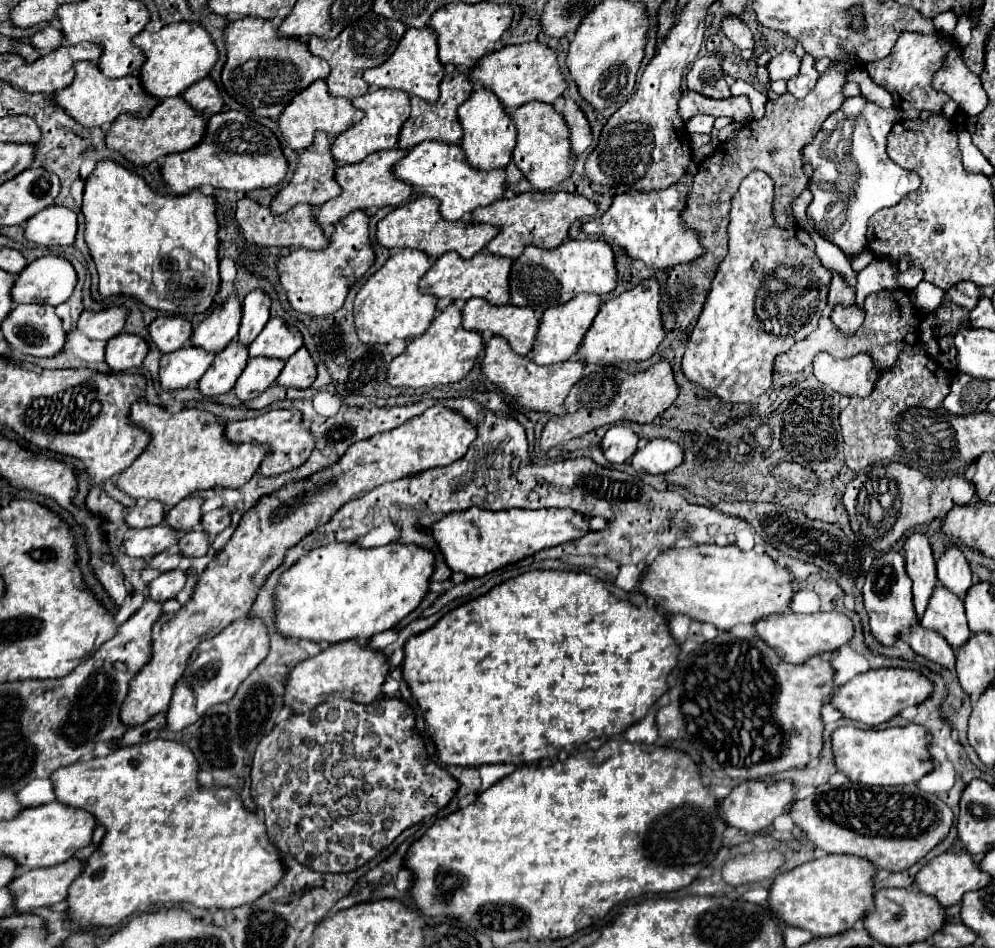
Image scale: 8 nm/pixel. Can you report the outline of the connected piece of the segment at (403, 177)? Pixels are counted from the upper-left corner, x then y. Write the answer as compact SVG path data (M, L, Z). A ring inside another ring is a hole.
M422 142L412 148L402 160L392 166L392 174L396 180L410 184L414 192L432 196L440 202L440 214L444 220L456 222L472 214L476 208L488 206L494 200L502 198L506 190L506 172L476 172L464 166L464 156L460 156L460 146L452 144L436 144Z

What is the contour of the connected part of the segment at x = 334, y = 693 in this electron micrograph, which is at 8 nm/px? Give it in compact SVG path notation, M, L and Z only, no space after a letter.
M344 642L324 648L314 658L300 662L284 684L284 706L288 706L294 714L310 712L312 708L328 702L328 700L352 700L358 704L370 704L380 696L380 688L388 674L386 658L378 650L370 650L356 642Z

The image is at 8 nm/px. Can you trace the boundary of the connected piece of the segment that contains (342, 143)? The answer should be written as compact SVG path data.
M370 90L364 96L358 96L352 100L352 104L364 112L362 120L348 130L344 130L340 136L332 140L332 158L338 164L356 164L364 156L394 148L398 142L398 132L404 124L404 120L410 116L410 100L408 94L396 92L396 90Z

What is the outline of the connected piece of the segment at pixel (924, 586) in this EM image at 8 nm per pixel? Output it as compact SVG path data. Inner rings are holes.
M914 532L910 538L906 538L904 550L906 550L906 572L914 582L912 592L914 592L916 616L922 618L922 614L926 612L928 600L936 588L936 582L938 582L936 560L932 558L928 538L918 532Z

